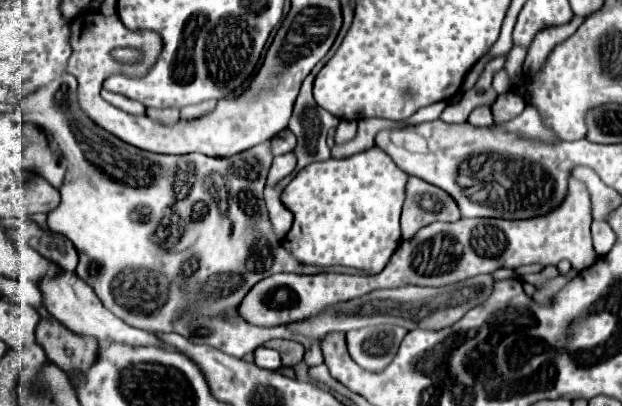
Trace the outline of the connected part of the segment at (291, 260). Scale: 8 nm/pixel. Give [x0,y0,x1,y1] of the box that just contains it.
[20,74,492,372]

